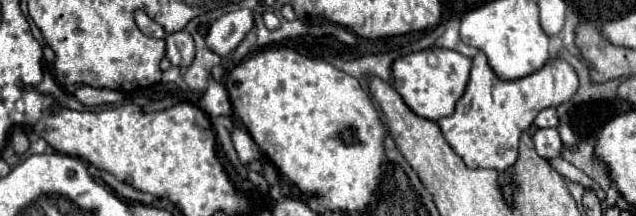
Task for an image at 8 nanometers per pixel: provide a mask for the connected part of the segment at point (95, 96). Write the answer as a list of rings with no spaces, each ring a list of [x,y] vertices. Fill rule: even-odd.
[[[82,85],[76,89],[74,97],[86,105],[86,107],[94,107],[94,105],[104,105],[104,103],[122,103],[124,95],[120,91],[112,91],[112,89],[96,89],[90,85]]]

